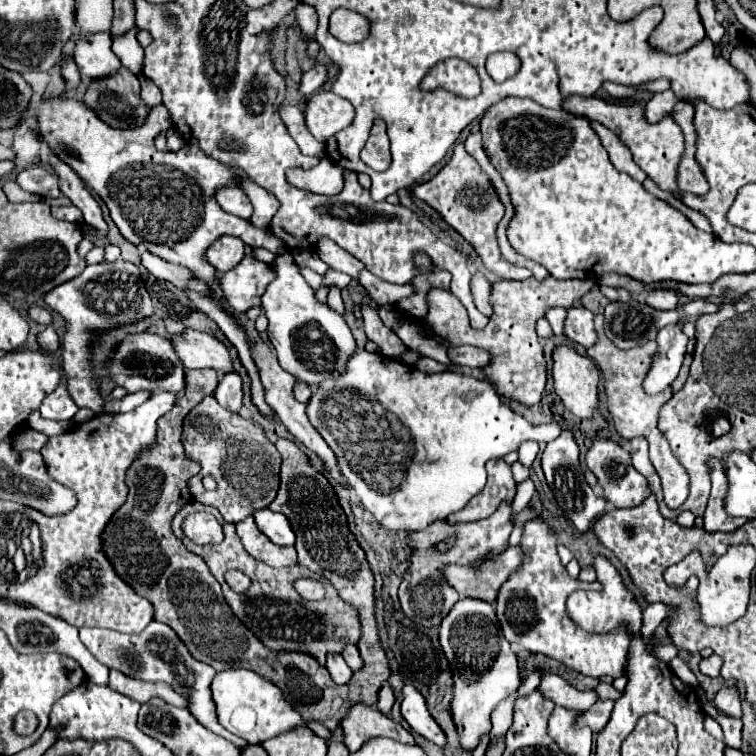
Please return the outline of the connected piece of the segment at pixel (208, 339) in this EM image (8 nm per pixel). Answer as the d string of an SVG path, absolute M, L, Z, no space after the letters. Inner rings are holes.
M185 330L183 336L173 338L173 346L177 346L177 354L185 368L213 368L221 374L233 372L227 346L207 332Z

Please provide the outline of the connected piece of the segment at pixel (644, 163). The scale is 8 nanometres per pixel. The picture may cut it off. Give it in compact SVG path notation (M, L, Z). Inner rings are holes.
M567 96L563 100L561 108L571 112L571 114L583 116L587 120L597 120L605 128L613 130L619 136L619 140L631 150L635 164L645 174L649 174L649 178L653 178L661 190L679 194L679 188L677 188L677 166L679 166L681 154L683 154L681 152L683 142L681 142L681 128L671 118L671 114L667 114L659 122L651 124L645 118L643 104L637 104L637 102L635 104L611 104L611 102L605 102L605 100L597 98L597 96L591 96L591 98L585 98L585 96Z

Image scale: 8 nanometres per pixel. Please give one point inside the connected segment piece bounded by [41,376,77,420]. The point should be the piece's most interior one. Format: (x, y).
(58, 406)

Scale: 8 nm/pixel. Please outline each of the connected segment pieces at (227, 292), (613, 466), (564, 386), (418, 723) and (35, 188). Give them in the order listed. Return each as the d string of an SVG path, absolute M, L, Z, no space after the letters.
M245 256L233 270L219 276L217 288L231 308L245 314L247 308L261 304L261 294L273 278L275 274L269 264Z
M595 440L587 452L587 466L599 478L599 484L605 490L605 494L603 494L605 500L609 504L613 504L615 508L633 508L645 500L647 480L637 470L633 470L629 452L625 452L613 440Z
M569 346L553 352L555 394L567 410L579 418L593 418L599 406L599 370L589 356L577 354Z
M411 684L403 686L403 702L401 702L401 714L407 720L407 724L427 740L435 742L437 746L447 744L447 736L441 730L441 726L435 722L431 712L427 710L427 702L421 692L417 692Z
M33 164L31 168L25 168L23 172L19 172L17 184L23 190L37 194L41 198L47 198L47 200L61 196L57 176L45 168L41 168L41 164Z

